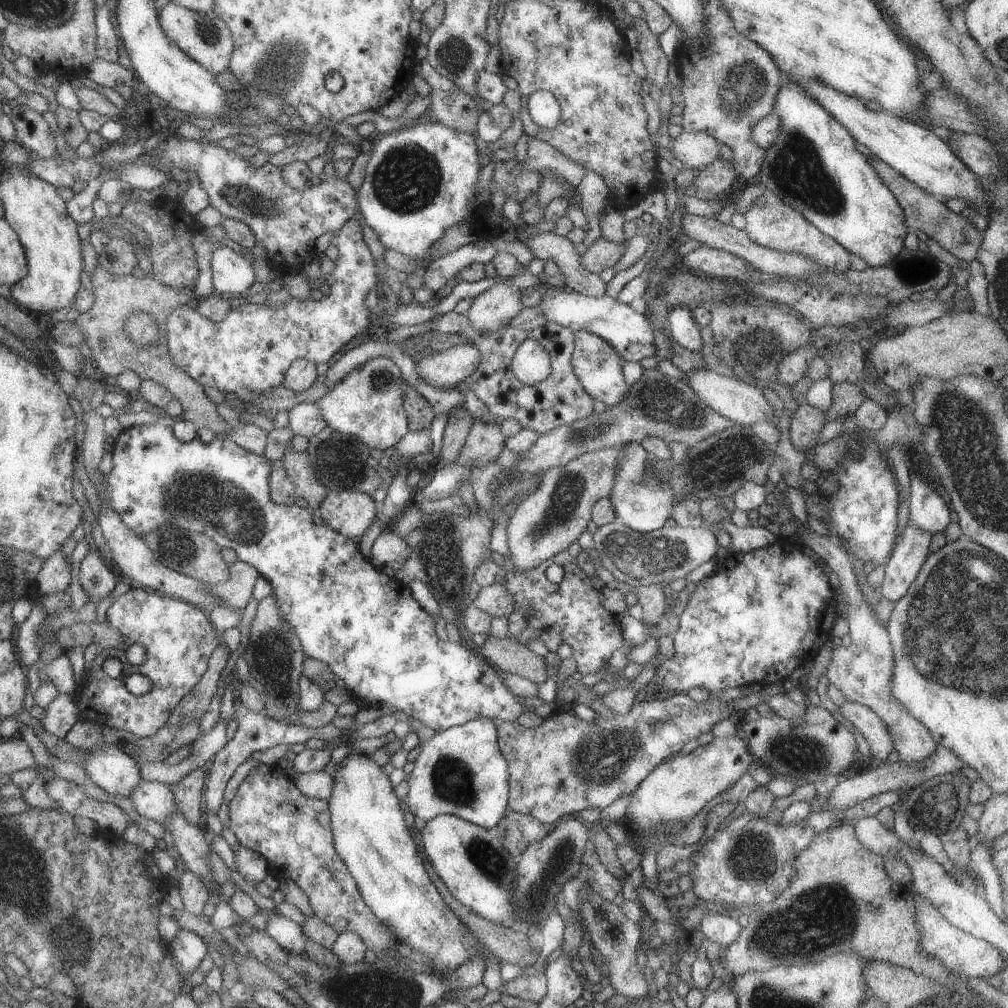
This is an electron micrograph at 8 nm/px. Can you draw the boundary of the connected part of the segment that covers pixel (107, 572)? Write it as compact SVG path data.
M100 551L88 552L80 566L80 586L88 596L87 603L100 602L106 598L116 584L120 581L114 576L112 570L104 564Z

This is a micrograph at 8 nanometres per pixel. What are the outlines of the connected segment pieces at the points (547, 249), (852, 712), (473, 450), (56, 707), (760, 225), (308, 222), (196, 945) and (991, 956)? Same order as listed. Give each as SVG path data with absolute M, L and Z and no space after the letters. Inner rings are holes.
M534 232L534 234L530 234L528 242L526 242L526 238L522 238L521 242L527 244L528 248L532 250L532 254L538 259L554 260L558 264L561 274L564 275L565 288L588 297L606 295L606 283L599 275L590 273L584 268L581 256L576 254L574 244L566 236L558 236L552 232Z
M851 701L844 702L839 709L842 716L866 738L877 763L886 761L893 749L893 740L878 715L868 706Z
M476 419L464 442L460 456L456 458L456 463L468 466L472 470L487 466L490 462L496 462L505 448L505 440L500 425Z
M58 694L44 709L44 718L40 719L40 724L46 732L50 732L58 738L65 738L74 723L79 719L79 712L75 695Z
M770 196L767 201L768 205L754 206L746 212L747 224L744 232L750 236L752 242L774 251L796 252L812 260L820 260L820 266L828 266L830 271L845 272L850 269L850 253L842 244L823 234L802 214L798 214L798 210Z
M169 132L167 135L166 144L162 146L162 148L155 148L151 151L146 151L141 154L138 158L145 165L150 165L155 171L160 171L169 177L172 177L178 170L184 171L185 173L195 172L198 177L201 188L204 188L206 194L209 198L209 204L212 205L216 210L220 211L220 214L223 214L224 217L228 217L229 219L234 219L244 224L247 224L254 233L255 239L266 248L266 254L269 262L269 266L275 268L277 271L280 270L289 270L290 272L298 272L303 266L308 264L308 262L315 256L314 250L314 240L316 238L322 236L322 234L326 234L326 232L333 232L334 235L338 234L339 230L345 225L347 220L350 220L352 216L354 216L354 212L356 212L356 208L358 208L359 200L357 199L357 193L354 191L354 188L348 183L348 179L343 179L339 177L337 174L333 177L329 177L327 180L322 181L318 186L312 185L304 190L296 190L292 188L290 185L287 185L287 182L284 180L282 171L280 167L274 166L270 161L265 163L260 168L254 168L254 166L250 165L248 158L243 158L242 156L238 156L236 152L233 152L232 149L225 149L218 144L200 144L196 139L184 139L181 137L177 137L174 133Z
M179 928L174 939L168 942L167 947L178 964L181 965L180 968L182 968L184 978L187 974L191 974L198 969L200 962L208 954L206 945L198 934L183 928Z
M910 886L910 892L914 896L917 906L917 922L920 928L921 949L928 954L939 958L952 972L961 974L966 979L980 978L988 979L994 977L1005 967L1005 956L1003 952L993 944L984 939L976 938L970 933L956 928L950 924L931 904L928 899L917 894L916 888Z

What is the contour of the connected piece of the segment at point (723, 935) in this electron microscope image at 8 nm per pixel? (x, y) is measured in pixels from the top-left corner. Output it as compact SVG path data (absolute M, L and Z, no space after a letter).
M706 914L699 924L700 935L716 942L722 949L736 942L742 932L742 926L734 914Z

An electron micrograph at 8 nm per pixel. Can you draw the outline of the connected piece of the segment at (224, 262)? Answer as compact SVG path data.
M224 245L213 252L211 271L214 292L220 296L244 295L255 281L251 260Z

